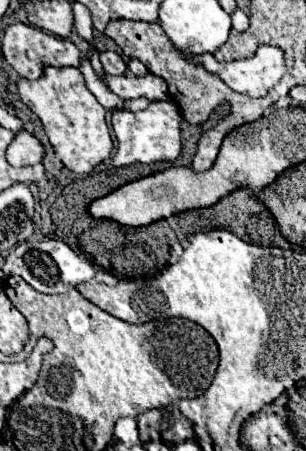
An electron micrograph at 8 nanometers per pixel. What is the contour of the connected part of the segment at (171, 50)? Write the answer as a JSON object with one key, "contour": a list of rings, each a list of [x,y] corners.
{"contour":[[[115,19],[115,21],[111,21],[107,25],[105,35],[109,35],[119,45],[119,49],[123,51],[125,57],[137,57],[153,75],[165,79],[165,83],[169,87],[169,99],[179,105],[179,109],[183,111],[181,115],[185,119],[207,119],[209,113],[219,103],[227,101],[231,105],[231,113],[223,121],[219,121],[213,129],[201,133],[201,137],[197,141],[197,153],[195,153],[193,165],[191,165],[191,169],[197,171],[197,173],[199,171],[207,171],[215,163],[217,153],[219,153],[219,147],[221,147],[221,141],[225,139],[225,135],[231,129],[235,129],[239,125],[245,125],[245,123],[251,123],[251,121],[257,121],[259,117],[263,117],[265,109],[269,105],[273,105],[273,97],[271,95],[261,97],[261,99],[251,99],[247,95],[241,95],[237,91],[231,91],[217,75],[203,71],[203,67],[195,65],[187,53],[179,51],[169,41],[169,37],[165,35],[165,31],[161,29],[159,23],[143,23],[143,21]]]}

